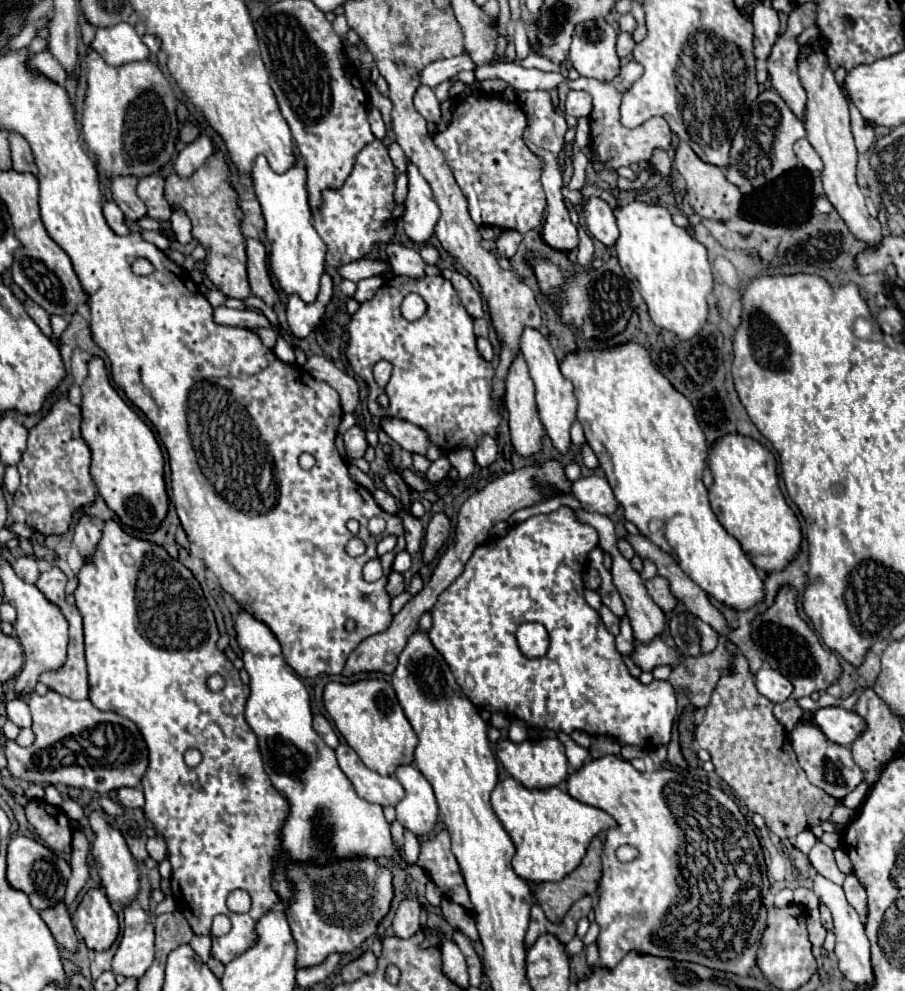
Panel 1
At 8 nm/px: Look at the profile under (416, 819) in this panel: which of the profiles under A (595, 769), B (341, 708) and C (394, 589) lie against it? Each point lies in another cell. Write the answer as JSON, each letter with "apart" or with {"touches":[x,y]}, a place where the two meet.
{"A":"apart","B":{"touches":[400,766]},"C":"apart"}

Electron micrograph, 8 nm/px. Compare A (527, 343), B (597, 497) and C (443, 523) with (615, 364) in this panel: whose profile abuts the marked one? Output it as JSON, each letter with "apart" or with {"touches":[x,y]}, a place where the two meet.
{"A":{"touches":[572,389]},"B":{"touches":[612,491]},"C":"apart"}

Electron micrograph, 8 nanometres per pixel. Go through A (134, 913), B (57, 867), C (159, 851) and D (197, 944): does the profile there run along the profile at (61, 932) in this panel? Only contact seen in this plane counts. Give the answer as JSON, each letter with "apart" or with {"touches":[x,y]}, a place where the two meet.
{"A":"apart","B":{"touches":[51,906]},"C":"apart","D":"apart"}

